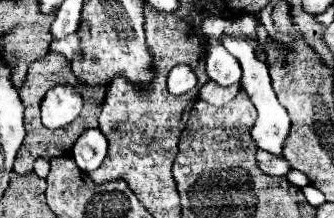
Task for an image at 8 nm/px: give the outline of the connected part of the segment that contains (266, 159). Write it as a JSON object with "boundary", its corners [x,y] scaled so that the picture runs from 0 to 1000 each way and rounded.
{"boundary":[[[769,693],[763,729],[775,739],[775,775],[787,775],[787,794],[811,803],[811,812],[835,812],[835,803],[859,803],[865,794],[865,739],[859,729],[829,729],[793,693]]]}

